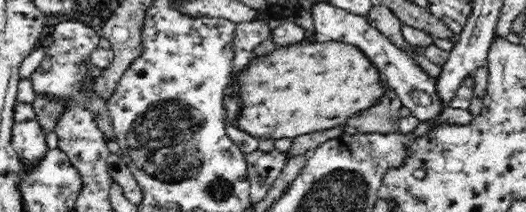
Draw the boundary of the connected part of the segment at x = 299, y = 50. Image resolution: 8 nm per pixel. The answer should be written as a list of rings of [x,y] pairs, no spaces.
[[[303,40],[286,47],[276,48],[271,53],[253,59],[253,62],[239,76],[237,87],[242,92],[243,112],[237,125],[243,131],[257,138],[297,138],[317,130],[339,127],[349,117],[377,104],[385,94],[385,79],[368,55],[353,45],[341,41],[316,42]]]

